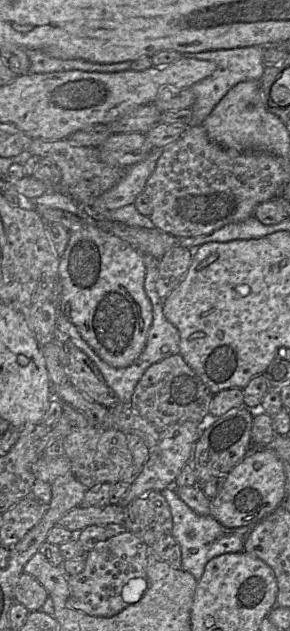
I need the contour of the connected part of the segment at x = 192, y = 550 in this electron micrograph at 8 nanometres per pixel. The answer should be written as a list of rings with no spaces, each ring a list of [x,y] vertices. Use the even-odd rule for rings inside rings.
[[[166,487],[162,495],[167,500],[172,515],[172,530],[170,534],[177,541],[181,551],[181,568],[188,571],[198,581],[204,571],[206,563],[225,553],[241,552],[244,544],[256,524],[249,524],[239,528],[228,528],[221,525],[211,515],[196,514],[177,494],[174,487]]]

